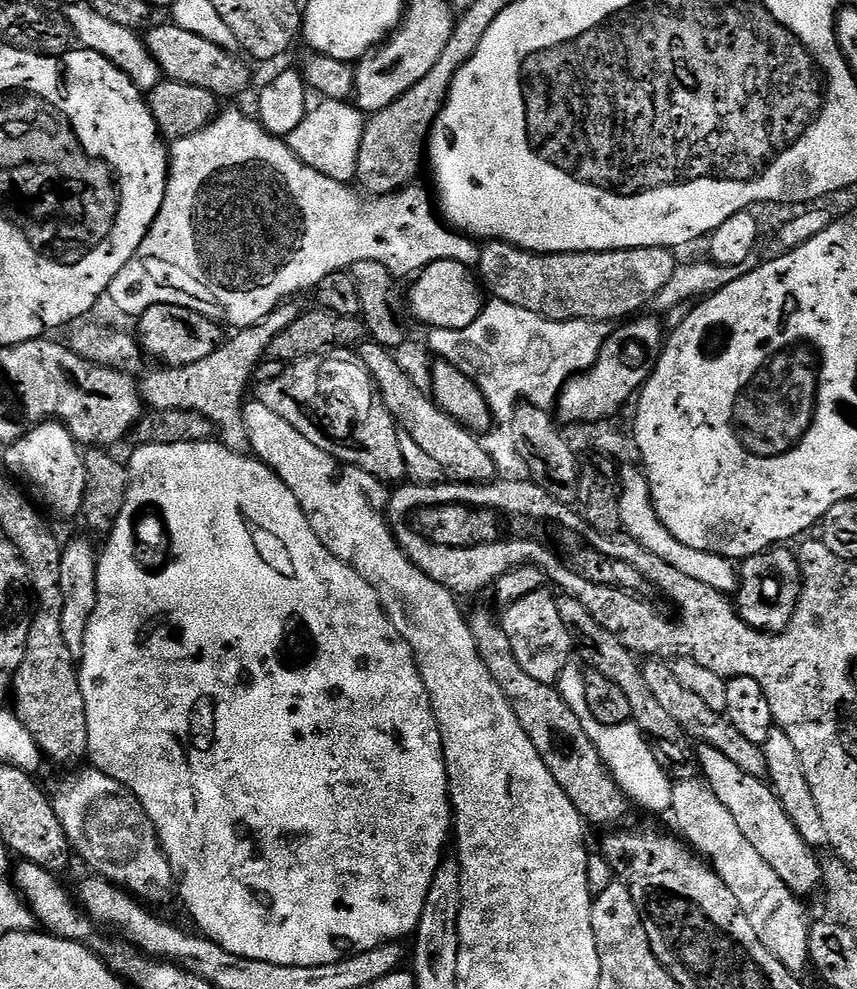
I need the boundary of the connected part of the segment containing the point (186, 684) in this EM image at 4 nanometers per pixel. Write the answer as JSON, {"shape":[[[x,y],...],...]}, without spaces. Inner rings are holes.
{"shape":[[[212,440],[178,442],[178,446],[142,444],[135,450],[137,452],[132,456],[132,464],[130,460],[128,493],[122,506],[122,514],[118,514],[118,522],[107,537],[108,549],[105,552],[103,549],[98,556],[98,602],[94,606],[94,614],[90,614],[90,626],[86,626],[84,652],[78,658],[80,689],[86,706],[87,755],[90,757],[91,767],[114,778],[114,782],[122,782],[122,786],[126,786],[126,790],[130,790],[130,794],[134,794],[134,798],[142,802],[150,822],[154,822],[160,846],[172,867],[178,896],[180,892],[193,922],[200,927],[197,929],[209,940],[220,944],[222,950],[238,954],[238,958],[258,958],[258,962],[274,962],[274,966],[326,966],[348,956],[374,950],[374,946],[379,944],[400,942],[405,939],[403,936],[411,937],[422,918],[422,906],[426,906],[430,882],[434,882],[434,874],[441,860],[445,859],[444,847],[447,844],[449,847],[450,844],[454,813],[452,802],[448,799],[448,771],[444,761],[442,738],[436,729],[430,698],[420,680],[420,671],[415,658],[412,657],[410,646],[388,621],[374,586],[370,586],[366,578],[351,571],[348,565],[340,563],[338,558],[334,558],[334,554],[330,554],[330,550],[326,550],[326,546],[322,546],[318,534],[310,530],[310,522],[306,522],[302,506],[298,506],[298,502],[285,489],[284,483],[262,461],[248,454],[231,452],[223,444]]]}

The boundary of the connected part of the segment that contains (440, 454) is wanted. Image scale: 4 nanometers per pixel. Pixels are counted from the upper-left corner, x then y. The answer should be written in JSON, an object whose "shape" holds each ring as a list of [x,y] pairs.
{"shape":[[[365,342],[359,345],[358,359],[371,372],[376,391],[384,399],[384,404],[396,419],[400,431],[410,434],[410,438],[414,438],[414,442],[418,442],[418,446],[422,446],[422,450],[426,450],[426,454],[430,454],[430,458],[438,462],[441,473],[449,481],[483,484],[495,477],[492,475],[496,472],[496,464],[492,461],[491,454],[476,441],[477,433],[465,428],[451,414],[444,412],[433,397],[422,394],[398,366],[389,349],[375,342]]]}

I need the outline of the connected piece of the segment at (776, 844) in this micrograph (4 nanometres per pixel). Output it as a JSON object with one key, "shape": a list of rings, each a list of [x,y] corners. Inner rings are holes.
{"shape":[[[700,744],[696,748],[696,763],[704,783],[710,790],[714,790],[718,802],[722,802],[722,806],[730,810],[734,822],[738,822],[738,830],[742,830],[746,837],[746,842],[750,842],[750,846],[754,846],[754,850],[758,850],[758,854],[762,854],[762,858],[766,858],[766,862],[774,866],[774,874],[778,874],[778,878],[786,882],[788,889],[798,898],[805,898],[815,888],[817,891],[822,884],[821,861],[812,857],[815,856],[813,849],[808,847],[802,834],[798,834],[786,810],[782,810],[782,802],[773,794],[771,783],[759,776],[746,774],[746,770],[730,762],[730,758],[722,754],[722,750],[714,750],[714,746],[709,744]]]}

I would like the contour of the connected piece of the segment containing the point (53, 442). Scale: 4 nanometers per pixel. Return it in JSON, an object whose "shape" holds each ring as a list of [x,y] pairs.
{"shape":[[[59,422],[39,424],[20,440],[7,445],[5,452],[8,452],[4,456],[4,464],[9,468],[7,471],[22,481],[31,499],[53,521],[72,519],[75,521],[79,517],[86,490],[86,466],[81,449],[68,428]]]}

